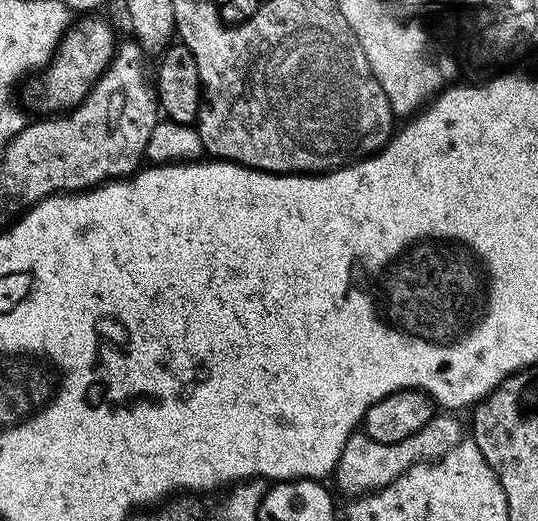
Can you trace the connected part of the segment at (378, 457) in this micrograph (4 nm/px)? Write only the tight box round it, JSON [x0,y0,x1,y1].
[335,411,466,499]

